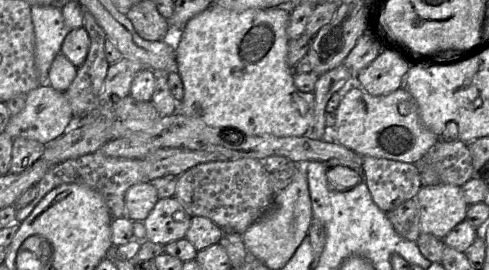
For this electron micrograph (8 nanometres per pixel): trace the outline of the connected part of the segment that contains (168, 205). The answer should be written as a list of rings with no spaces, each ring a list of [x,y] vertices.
[[[173,196],[159,199],[143,221],[146,240],[160,245],[185,238],[192,217]]]

